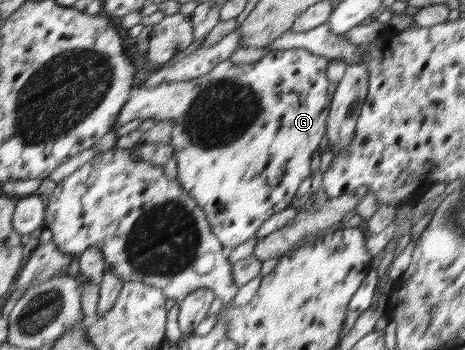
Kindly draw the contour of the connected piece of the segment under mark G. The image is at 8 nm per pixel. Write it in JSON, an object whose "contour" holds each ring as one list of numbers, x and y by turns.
{"contour":[[290,49,286,51,277,51,269,53,264,58,252,62,250,64,234,65,229,59,221,61,212,71,201,75,201,77,194,79,187,79,186,81,171,81,164,82,156,87,141,87,137,94,128,98,127,102,118,117,115,119,115,129,134,121,134,119,157,119,172,120,175,124,171,131,171,138,169,143,174,146,173,157,177,161,177,180,182,186,182,189,192,198,196,200,198,207,204,210,206,219,211,225,212,233,222,243,224,251,238,247,240,243,246,243,248,239,258,231,258,228,271,215,277,214,279,211,290,207,292,199,295,197,298,185,312,175,314,166,316,164,318,143,322,141,324,135,324,125,327,123,327,115,329,114,329,107,331,100,328,97,328,85,330,80,326,77,326,68,329,59,323,55,314,55,310,51,304,49]]}

